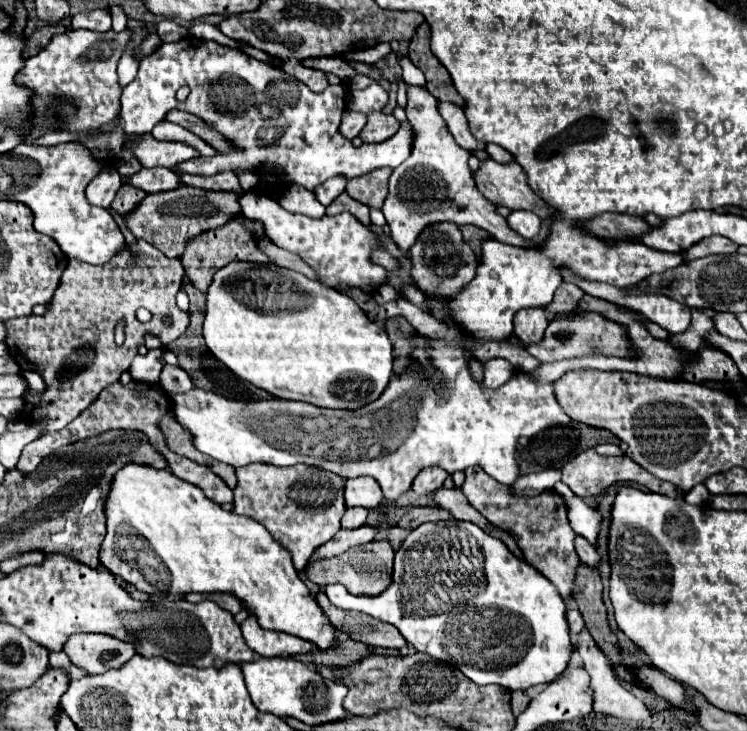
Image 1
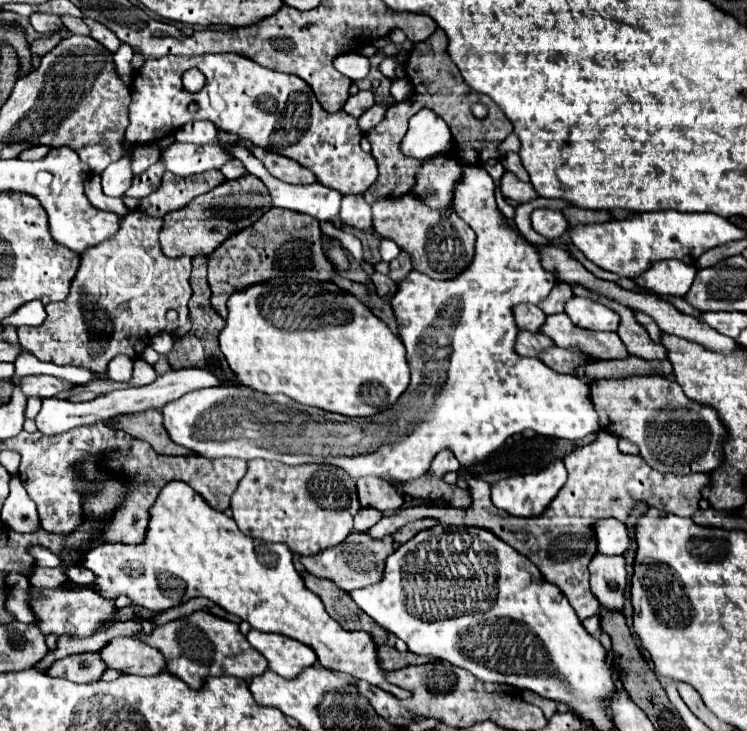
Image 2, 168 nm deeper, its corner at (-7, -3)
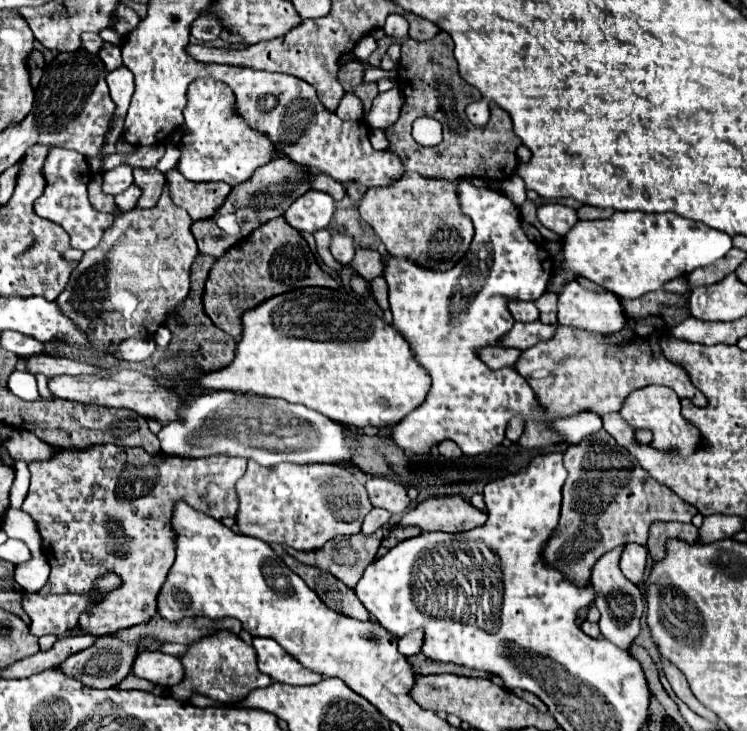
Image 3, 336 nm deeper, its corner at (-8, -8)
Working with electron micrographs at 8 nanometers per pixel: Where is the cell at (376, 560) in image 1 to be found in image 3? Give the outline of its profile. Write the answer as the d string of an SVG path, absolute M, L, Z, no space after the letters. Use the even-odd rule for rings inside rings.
M376 530L368 536L360 532L354 536L338 536L312 552L296 552L294 548L286 548L286 552L304 564L332 572L336 578L348 584L348 588L354 588L364 568L374 562L382 538L382 530Z

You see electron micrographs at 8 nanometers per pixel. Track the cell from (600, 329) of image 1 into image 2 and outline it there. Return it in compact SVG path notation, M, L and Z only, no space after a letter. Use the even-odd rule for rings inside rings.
M521 331L517 335L517 343L515 343L515 351L523 357L539 357L539 353L543 353L551 347L555 347L555 343L547 335L543 335L543 333L531 335L527 331Z

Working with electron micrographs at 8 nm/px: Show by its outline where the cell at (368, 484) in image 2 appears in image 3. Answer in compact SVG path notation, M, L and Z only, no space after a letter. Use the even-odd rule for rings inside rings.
M386 478L368 480L366 490L368 490L368 496L376 508L384 508L394 516L404 514L412 504L412 500L408 498L406 488L402 484L386 480Z

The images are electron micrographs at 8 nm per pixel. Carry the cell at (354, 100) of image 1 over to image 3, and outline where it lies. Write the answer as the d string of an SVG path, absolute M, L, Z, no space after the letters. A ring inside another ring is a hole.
M352 92L344 94L344 98L340 100L336 108L336 116L342 120L360 120L364 116L364 110L362 110L362 102L358 100L358 96L354 96Z

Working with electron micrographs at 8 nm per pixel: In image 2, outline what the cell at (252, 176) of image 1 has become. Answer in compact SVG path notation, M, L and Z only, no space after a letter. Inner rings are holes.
M231 159L231 161L227 161L227 163L221 167L221 171L223 171L225 177L231 177L231 179L239 179L239 177L247 175L247 169L243 167L243 163L241 163L239 159Z

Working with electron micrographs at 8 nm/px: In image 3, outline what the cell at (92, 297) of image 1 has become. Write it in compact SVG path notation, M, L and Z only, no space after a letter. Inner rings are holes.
M164 184L156 206L134 208L114 218L102 242L94 250L84 252L56 302L66 316L72 316L74 324L80 324L96 340L124 340L124 336L150 338L188 296L190 266L198 256L190 224L188 212L172 202L168 184Z

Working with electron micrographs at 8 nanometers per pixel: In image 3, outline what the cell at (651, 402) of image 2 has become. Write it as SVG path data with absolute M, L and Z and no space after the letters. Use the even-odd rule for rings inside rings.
M648 386L632 392L632 396L628 396L628 402L624 402L624 408L620 410L620 414L634 428L650 428L654 432L652 446L658 450L664 450L668 454L678 454L678 456L688 456L694 450L698 450L700 434L686 420L682 420L680 398L670 388Z

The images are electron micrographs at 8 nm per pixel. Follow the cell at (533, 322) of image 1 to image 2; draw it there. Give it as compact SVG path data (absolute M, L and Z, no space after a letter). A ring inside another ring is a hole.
M523 303L513 309L513 315L517 319L517 327L529 333L539 333L547 319L547 315L537 305L523 305Z

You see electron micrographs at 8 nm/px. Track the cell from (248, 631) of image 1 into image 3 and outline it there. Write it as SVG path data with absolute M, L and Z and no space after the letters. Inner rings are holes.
M254 638L252 646L258 656L260 672L268 674L274 682L302 686L302 684L316 684L324 678L318 672L304 668L298 660L292 660L292 656L288 656L284 648L280 648L280 644L276 644L270 638Z

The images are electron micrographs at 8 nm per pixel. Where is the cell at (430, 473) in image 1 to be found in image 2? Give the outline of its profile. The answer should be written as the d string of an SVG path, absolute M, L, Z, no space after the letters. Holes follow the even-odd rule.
M441 451L441 453L433 459L433 463L431 463L431 467L429 467L429 475L431 475L431 477L437 477L437 479L443 479L447 473L459 471L459 469L461 469L461 465L459 465L459 461L455 459L455 455L451 455L451 451Z

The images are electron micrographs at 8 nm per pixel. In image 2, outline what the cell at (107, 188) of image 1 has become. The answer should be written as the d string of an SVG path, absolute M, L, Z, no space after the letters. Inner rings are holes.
M127 143L125 147L127 147L127 155L101 173L103 193L109 195L109 197L123 197L125 191L131 187L131 179L133 179L133 173L131 173L131 167L129 167L131 145Z

